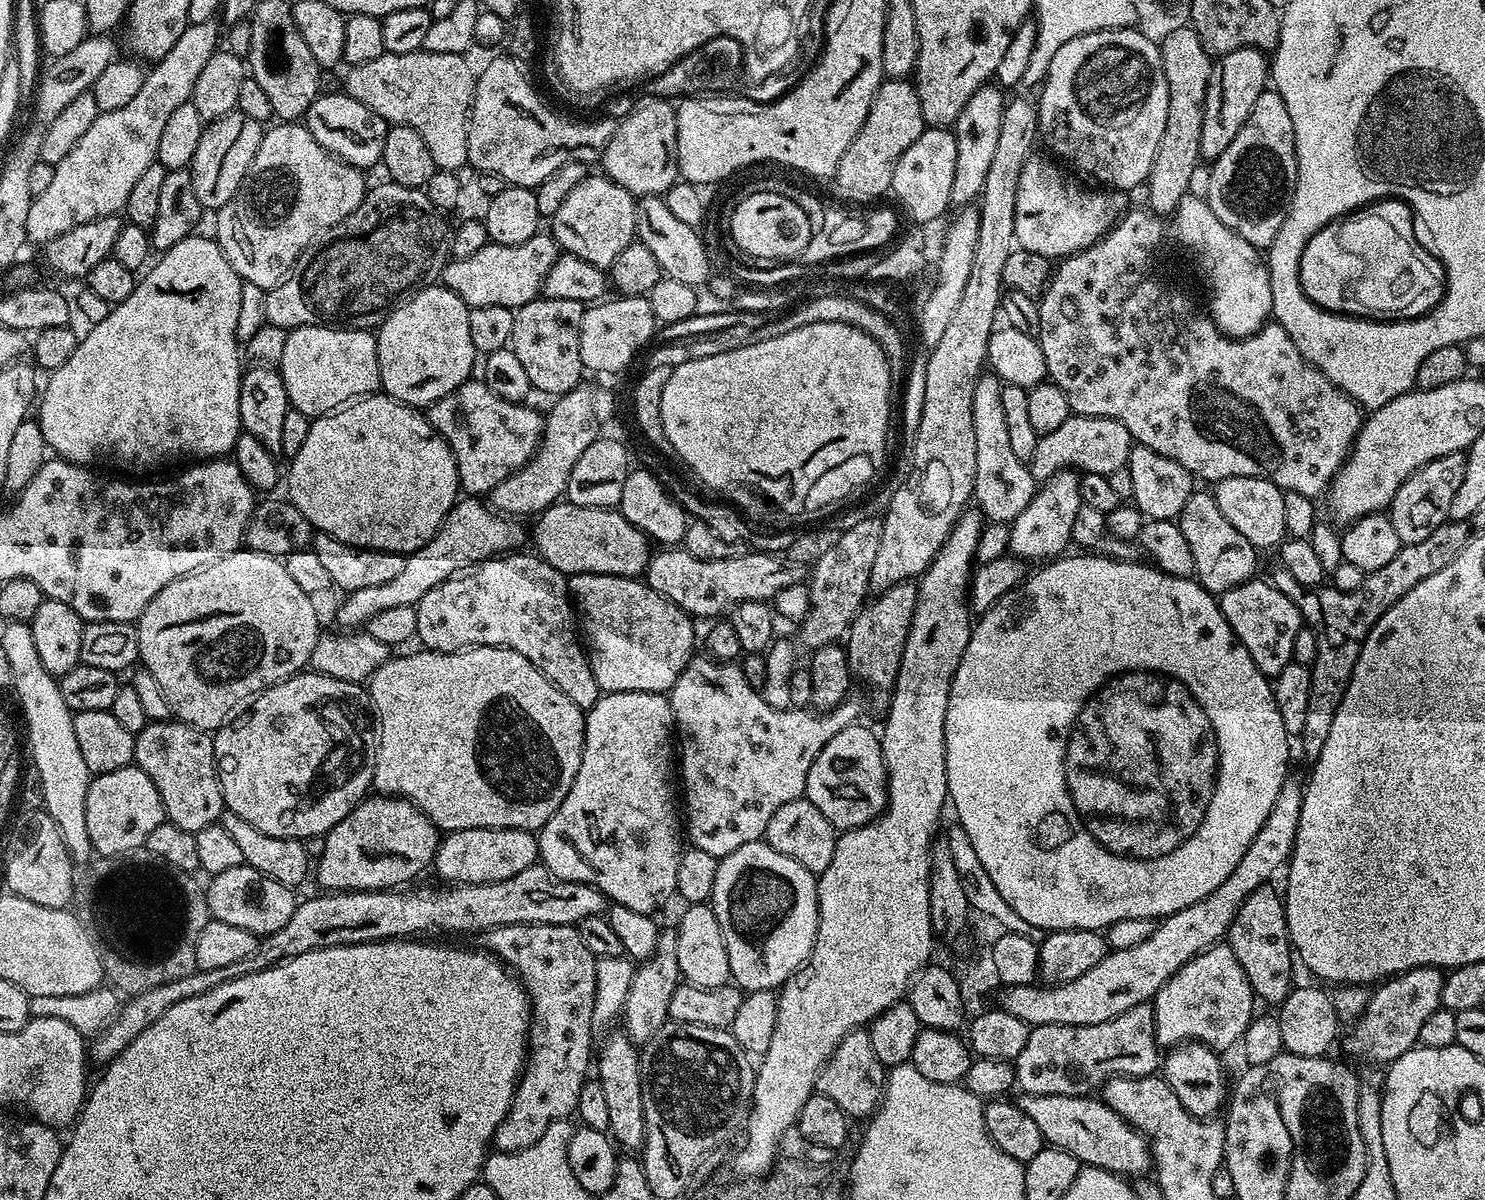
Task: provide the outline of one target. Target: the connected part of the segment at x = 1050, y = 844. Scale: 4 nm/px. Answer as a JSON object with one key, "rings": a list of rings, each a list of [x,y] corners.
{"rings":[[[1065,554],[1051,562],[1045,563],[1036,573],[1029,575],[1024,583],[1006,593],[1001,600],[991,604],[975,621],[972,637],[962,654],[962,662],[952,679],[950,686],[950,702],[946,706],[946,726],[944,741],[946,742],[946,778],[948,779],[948,794],[950,804],[956,807],[955,819],[970,834],[970,842],[974,842],[974,850],[978,854],[982,866],[986,866],[986,874],[998,886],[998,894],[1018,910],[1021,918],[1026,918],[1030,926],[1038,926],[1045,930],[1062,928],[1091,928],[1107,930],[1114,922],[1122,922],[1122,918],[1150,918],[1156,920],[1172,916],[1178,910],[1206,898],[1230,874],[1234,874],[1234,866],[1242,862],[1242,854],[1246,854],[1246,846],[1254,842],[1254,834],[1262,827],[1262,822],[1270,814],[1270,806],[1274,806],[1274,798],[1278,798],[1278,790],[1282,790],[1285,780],[1289,779],[1288,772],[1288,740],[1290,733],[1282,722],[1282,714],[1276,705],[1273,685],[1269,677],[1258,670],[1254,658],[1240,644],[1240,640],[1222,614],[1217,597],[1205,590],[1195,579],[1187,576],[1174,576],[1170,572],[1162,572],[1159,567],[1147,568],[1144,562],[1130,560],[1112,560],[1109,556],[1095,554]]]}

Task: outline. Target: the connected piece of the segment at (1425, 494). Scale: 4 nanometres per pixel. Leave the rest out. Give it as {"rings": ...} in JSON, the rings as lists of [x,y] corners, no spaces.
{"rings":[[[1454,450],[1442,458],[1434,458],[1426,462],[1402,486],[1398,486],[1398,494],[1394,494],[1390,505],[1390,519],[1394,530],[1398,530],[1401,545],[1422,542],[1422,538],[1430,538],[1438,526],[1448,520],[1450,502],[1454,502],[1454,494],[1458,494],[1458,486],[1462,486],[1462,478],[1466,478],[1467,455],[1463,451]]]}

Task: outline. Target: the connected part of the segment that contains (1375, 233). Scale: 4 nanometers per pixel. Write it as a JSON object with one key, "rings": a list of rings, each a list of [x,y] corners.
{"rings":[[[1387,199],[1373,200],[1372,203],[1365,204],[1362,209],[1363,215],[1366,214],[1368,216],[1372,216],[1369,218],[1369,220],[1352,220],[1356,218],[1353,218],[1351,215],[1341,216],[1333,220],[1331,224],[1327,224],[1327,226],[1324,227],[1322,230],[1318,230],[1318,234],[1314,234],[1314,238],[1310,238],[1310,242],[1306,245],[1306,247],[1304,248],[1303,254],[1300,256],[1300,284],[1304,288],[1304,293],[1307,294],[1308,297],[1310,297],[1315,304],[1319,304],[1320,307],[1322,308],[1327,308],[1329,312],[1339,312],[1341,314],[1376,314],[1372,312],[1400,312],[1396,314],[1403,314],[1405,317],[1415,318],[1417,316],[1424,315],[1424,313],[1426,312],[1431,312],[1432,309],[1435,308],[1436,305],[1439,304],[1441,300],[1443,300],[1444,290],[1446,287],[1446,277],[1444,274],[1444,266],[1443,264],[1440,263],[1440,257],[1437,256],[1435,252],[1425,247],[1425,245],[1424,245],[1425,249],[1423,248],[1422,245],[1420,245],[1420,240],[1418,237],[1416,237],[1416,228],[1418,232],[1418,224],[1417,224],[1417,221],[1414,219],[1411,211],[1404,210],[1404,213],[1396,212],[1393,214],[1392,220],[1388,220],[1388,216],[1387,216],[1388,204],[1389,204],[1389,201]]]}

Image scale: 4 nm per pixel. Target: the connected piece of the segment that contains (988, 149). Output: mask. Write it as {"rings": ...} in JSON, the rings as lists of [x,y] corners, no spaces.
{"rings":[[[989,82],[974,90],[974,98],[970,98],[966,106],[962,106],[962,114],[958,114],[954,125],[958,142],[958,163],[954,166],[953,205],[971,205],[983,192],[986,186],[986,174],[990,174],[990,161],[993,160],[998,147],[998,134],[1002,130],[1005,103],[1005,89]]]}

